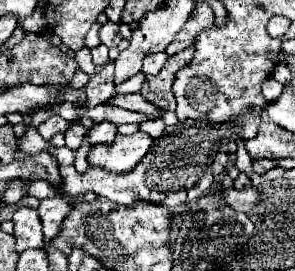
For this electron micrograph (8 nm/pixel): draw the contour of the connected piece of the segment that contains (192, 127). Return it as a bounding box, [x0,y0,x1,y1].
[17,112,260,208]

